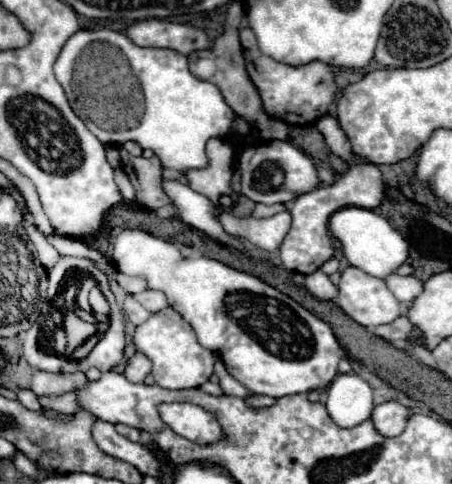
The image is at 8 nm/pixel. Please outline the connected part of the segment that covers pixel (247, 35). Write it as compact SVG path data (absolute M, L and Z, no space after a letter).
M251 28L241 30L241 44L245 50L247 72L249 72L253 84L257 86L257 90L261 94L265 112L271 118L283 120L291 126L305 126L305 124L313 124L319 116L327 114L327 108L333 102L337 88L333 82L331 68L325 62L309 62L305 66L281 64L281 62L273 60L271 56L265 56L259 50L257 38L255 38Z

